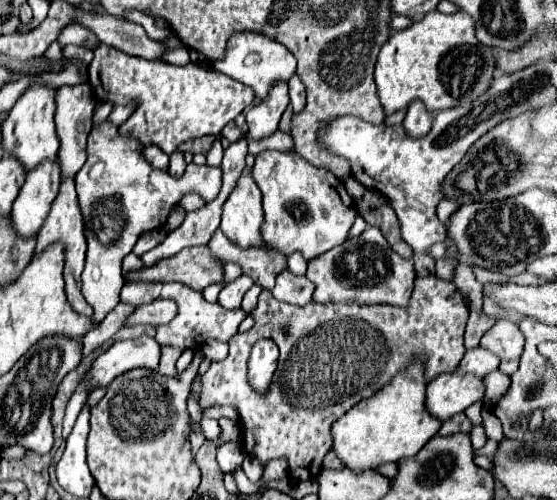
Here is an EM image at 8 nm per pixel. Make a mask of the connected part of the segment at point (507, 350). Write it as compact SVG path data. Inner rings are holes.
M499 319L481 339L485 349L491 349L501 361L519 359L523 353L523 333L519 327L509 319Z

